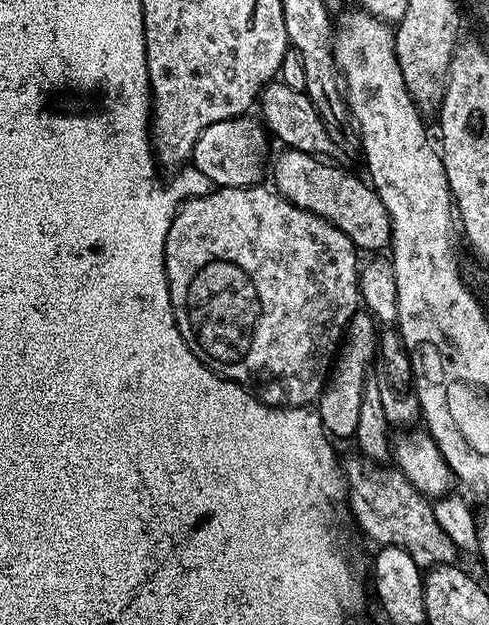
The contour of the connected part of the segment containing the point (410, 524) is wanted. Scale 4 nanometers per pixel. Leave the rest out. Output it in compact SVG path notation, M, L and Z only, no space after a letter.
M358 454L344 464L348 477L348 508L351 513L354 511L367 538L375 540L378 546L408 550L408 554L412 554L412 562L423 570L454 564L460 551L440 528L434 504L416 491L404 473L388 468Z

